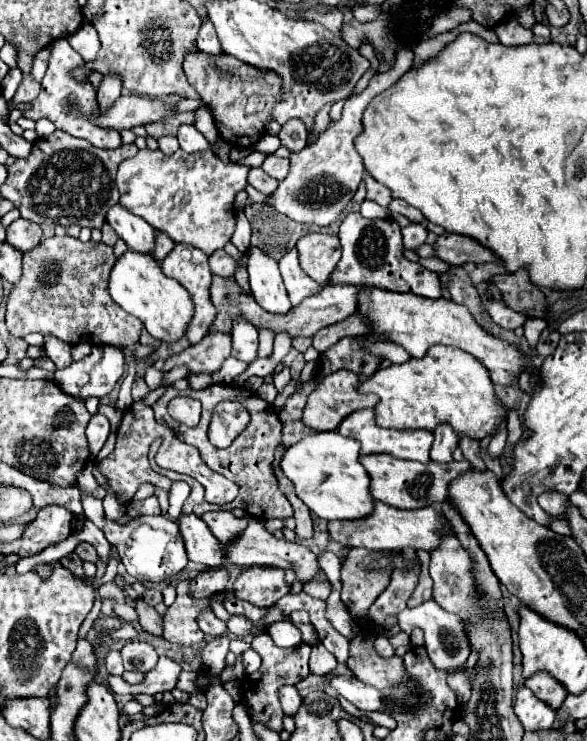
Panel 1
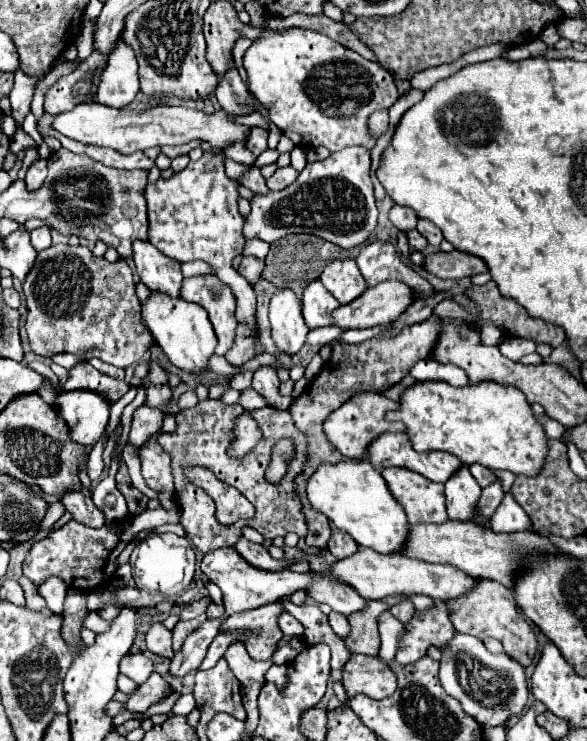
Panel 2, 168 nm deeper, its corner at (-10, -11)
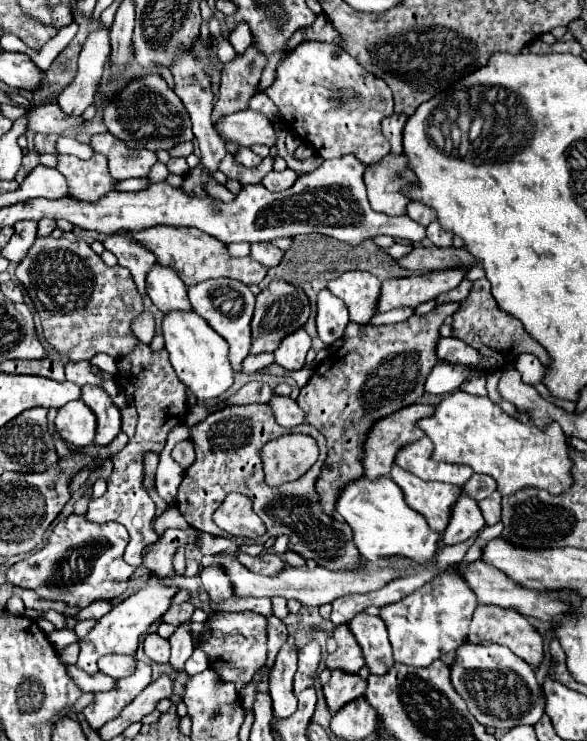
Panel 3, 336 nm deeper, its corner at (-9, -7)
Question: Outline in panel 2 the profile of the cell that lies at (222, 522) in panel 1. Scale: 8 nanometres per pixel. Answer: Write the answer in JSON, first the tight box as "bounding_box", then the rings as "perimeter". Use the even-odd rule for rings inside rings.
{"bounding_box":[234,537,290,571],"perimeter":[[[244,537],[236,543],[234,549],[236,549],[252,567],[262,569],[262,571],[280,571],[280,569],[288,569],[288,567],[290,567],[286,559],[278,559],[278,561],[272,559],[270,553],[268,553],[262,545],[250,543],[250,541],[244,539]]]}

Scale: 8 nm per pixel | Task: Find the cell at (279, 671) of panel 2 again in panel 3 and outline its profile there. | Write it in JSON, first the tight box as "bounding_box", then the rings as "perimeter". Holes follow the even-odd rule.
{"bounding_box":[269,645,297,717],"perimeter":[[[283,645],[269,675],[269,695],[273,701],[273,713],[277,717],[289,717],[297,707],[297,699],[293,695],[295,671],[297,671],[297,649]]]}

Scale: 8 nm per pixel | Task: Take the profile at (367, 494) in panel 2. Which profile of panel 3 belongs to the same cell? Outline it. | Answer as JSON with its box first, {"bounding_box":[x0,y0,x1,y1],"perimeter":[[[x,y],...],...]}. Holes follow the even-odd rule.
{"bounding_box":[335,475,437,563],"perimeter":[[[365,475],[361,479],[349,481],[337,501],[335,501],[337,513],[345,519],[345,523],[353,529],[353,541],[359,549],[359,553],[369,561],[379,561],[379,557],[387,555],[405,555],[413,557],[419,563],[427,563],[437,553],[437,533],[427,525],[423,517],[419,517],[403,497],[403,491],[393,483],[391,477],[379,477],[379,479],[367,479]]]}

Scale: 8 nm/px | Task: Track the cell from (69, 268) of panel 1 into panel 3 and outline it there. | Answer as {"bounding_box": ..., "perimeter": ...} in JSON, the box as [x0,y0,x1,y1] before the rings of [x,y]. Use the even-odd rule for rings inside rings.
{"bounding_box":[15,239,144,361],"perimeter":[[[37,239],[17,265],[15,275],[35,305],[47,343],[61,357],[69,361],[89,361],[97,353],[107,353],[121,359],[139,343],[131,323],[143,313],[144,305],[131,273],[121,265],[105,265],[87,241]]]}

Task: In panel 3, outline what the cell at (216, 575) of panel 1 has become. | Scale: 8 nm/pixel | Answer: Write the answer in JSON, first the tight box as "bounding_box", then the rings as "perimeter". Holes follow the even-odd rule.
{"bounding_box":[161,601,195,625],"perimeter":[[[185,601],[185,603],[181,603],[181,605],[171,605],[169,607],[169,611],[161,617],[165,623],[171,623],[171,625],[179,625],[179,623],[185,623],[185,621],[189,621],[189,617],[193,615],[193,611],[195,611],[195,605],[193,603],[189,603],[189,601]]]}

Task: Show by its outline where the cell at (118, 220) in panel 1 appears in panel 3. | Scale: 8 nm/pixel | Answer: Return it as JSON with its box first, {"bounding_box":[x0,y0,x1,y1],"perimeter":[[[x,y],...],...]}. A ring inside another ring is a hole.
{"bounding_box":[147,263,191,313],"perimeter":[[[155,263],[147,273],[147,295],[153,305],[163,313],[173,309],[191,309],[187,299],[187,287],[179,275],[161,263]]]}

